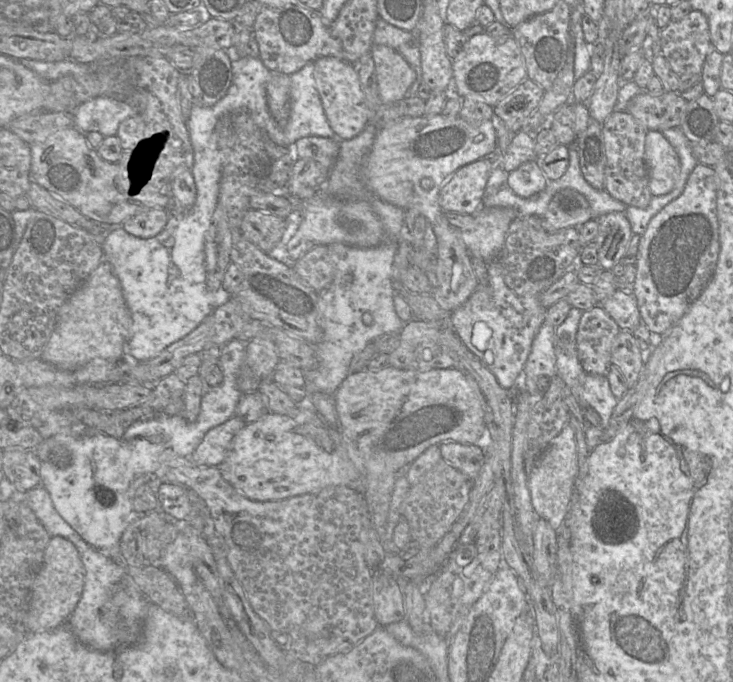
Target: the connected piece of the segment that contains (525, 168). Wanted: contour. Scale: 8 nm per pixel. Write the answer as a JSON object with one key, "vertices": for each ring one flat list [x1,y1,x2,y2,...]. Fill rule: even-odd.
{"vertices":[[538,159,526,161,507,174,506,185,518,196,529,198,544,190,547,178]]}

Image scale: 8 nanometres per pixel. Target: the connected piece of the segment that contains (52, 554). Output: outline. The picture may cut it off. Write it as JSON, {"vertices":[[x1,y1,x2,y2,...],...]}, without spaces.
{"vertices":[[61,536,52,537,45,550,43,563,32,585,26,613,26,631,40,633,59,628,75,610,83,592,84,567,75,545]]}

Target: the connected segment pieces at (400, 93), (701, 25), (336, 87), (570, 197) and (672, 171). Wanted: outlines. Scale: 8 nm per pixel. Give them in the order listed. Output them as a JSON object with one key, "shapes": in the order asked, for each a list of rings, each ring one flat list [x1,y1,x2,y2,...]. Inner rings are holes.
{"shapes":[[[373,44,371,55,374,60,379,97,384,104,393,104,407,96,407,91,416,79,416,73,405,58,387,45]],[[692,10,679,21,671,21,660,30,664,58,678,75,701,74,708,53,715,49,710,40,706,16]],[[333,56,319,57,314,61,314,78,322,106,335,137,339,140,354,138,374,119,362,91,357,64]],[[573,188,557,191,552,197,547,211,541,217,542,226,548,232,556,232,568,227,579,227,594,218,586,197]],[[648,131,645,139,645,161,652,195,660,196,670,192,680,171,680,160,661,131]]]}

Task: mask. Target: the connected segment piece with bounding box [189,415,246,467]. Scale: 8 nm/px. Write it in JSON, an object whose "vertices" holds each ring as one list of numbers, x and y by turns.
{"vertices":[[234,415,223,424,210,429,189,458,200,467,219,467,234,436,245,425,240,417]]}

